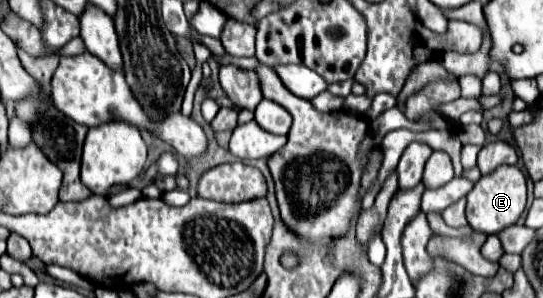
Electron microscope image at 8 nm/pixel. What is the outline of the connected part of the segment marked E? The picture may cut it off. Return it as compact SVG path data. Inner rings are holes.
M515 165L499 167L491 175L481 177L467 195L467 221L475 231L483 231L485 235L499 233L517 223L517 219L525 211L525 199L527 199L525 175L519 171L519 167Z

